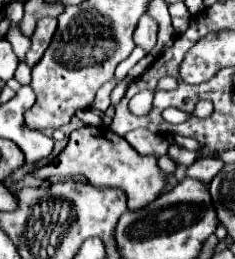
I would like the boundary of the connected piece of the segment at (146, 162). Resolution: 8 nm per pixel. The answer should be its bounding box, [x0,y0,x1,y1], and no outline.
[30,126,168,210]

